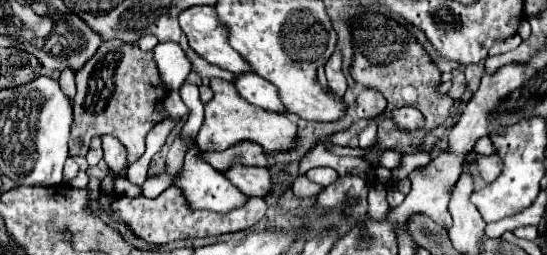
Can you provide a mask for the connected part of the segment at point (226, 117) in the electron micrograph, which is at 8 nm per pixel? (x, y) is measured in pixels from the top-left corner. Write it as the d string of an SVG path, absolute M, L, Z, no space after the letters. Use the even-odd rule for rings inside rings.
M211 79L209 83L213 91L213 99L205 103L205 121L203 131L197 135L197 145L201 151L225 151L229 145L239 141L255 141L265 153L279 153L293 147L293 139L297 135L297 125L283 113L269 113L267 109L257 109L243 97L237 97L235 87L225 79Z

